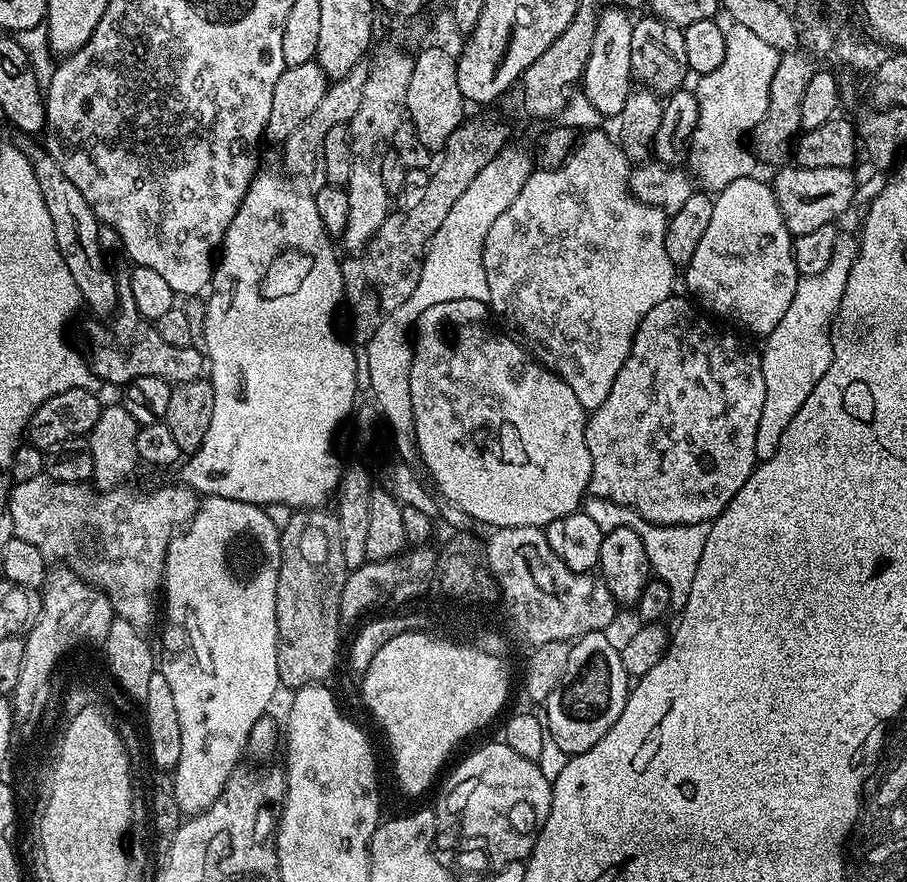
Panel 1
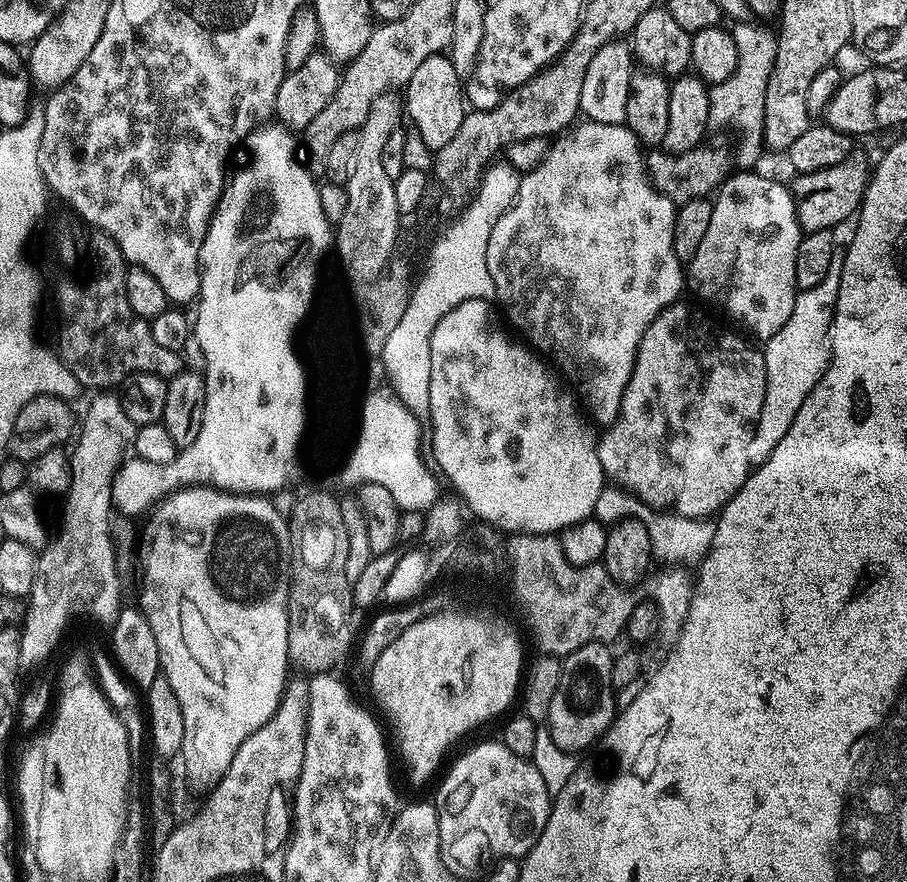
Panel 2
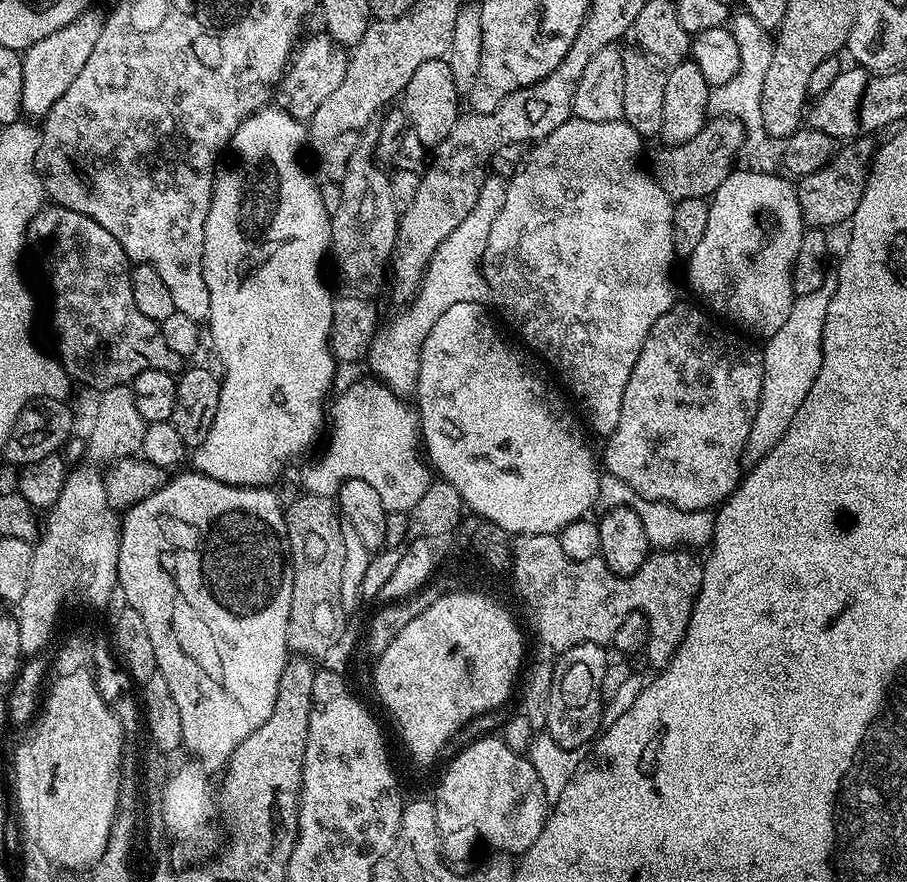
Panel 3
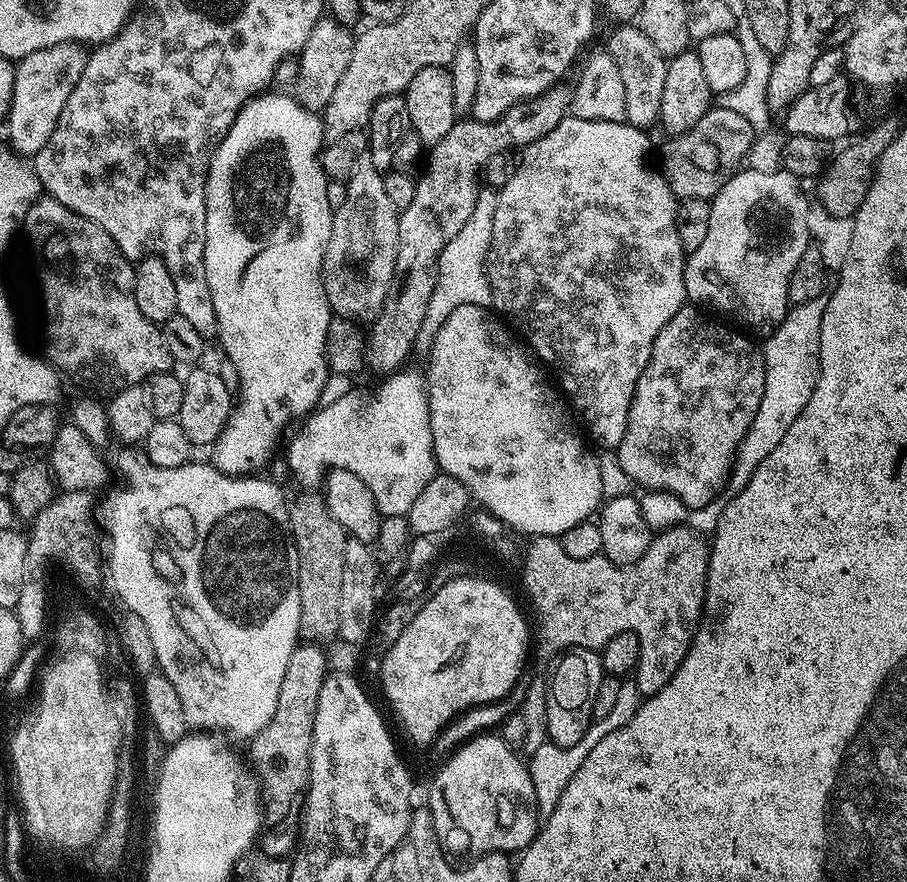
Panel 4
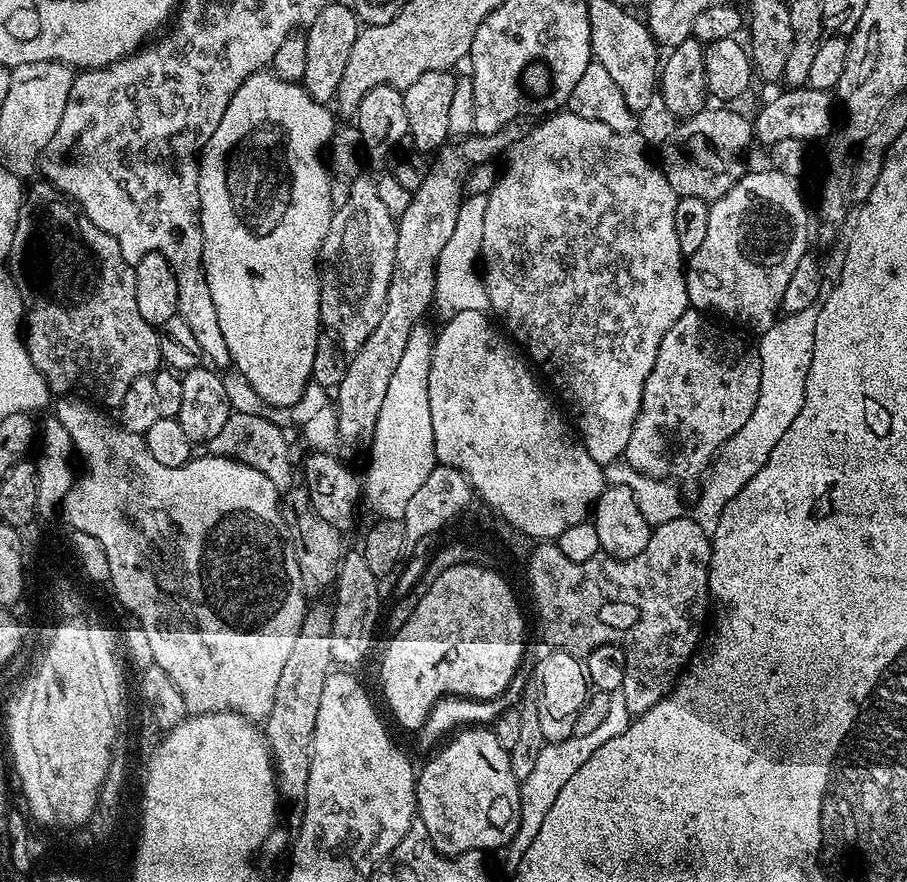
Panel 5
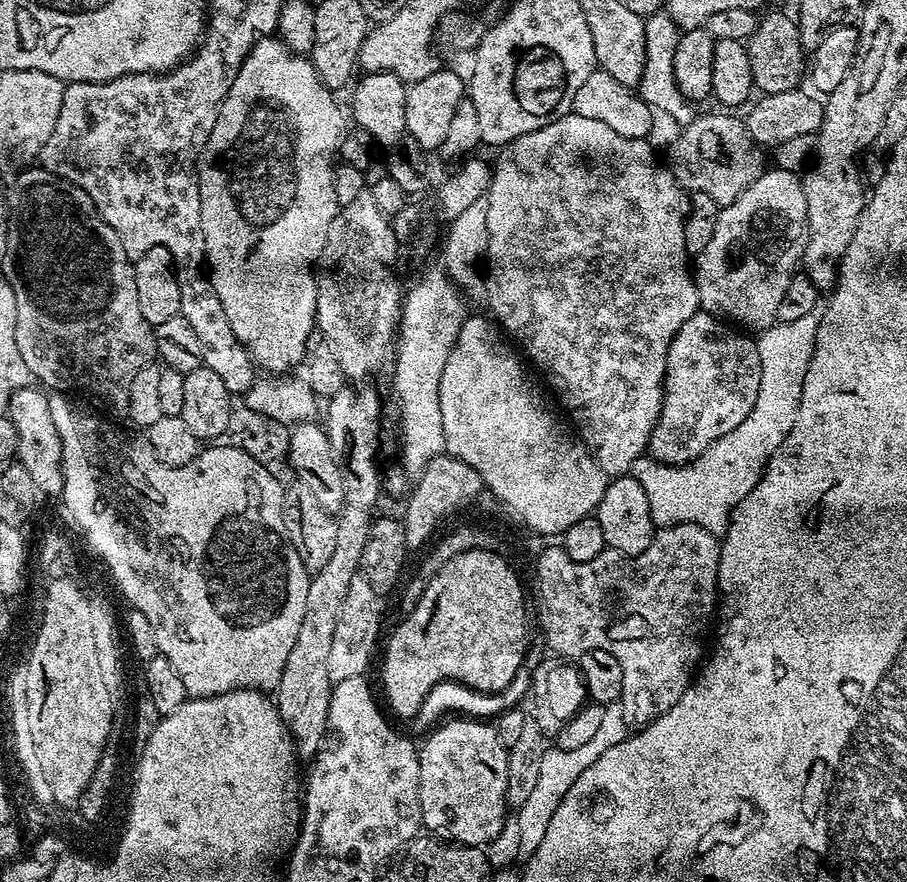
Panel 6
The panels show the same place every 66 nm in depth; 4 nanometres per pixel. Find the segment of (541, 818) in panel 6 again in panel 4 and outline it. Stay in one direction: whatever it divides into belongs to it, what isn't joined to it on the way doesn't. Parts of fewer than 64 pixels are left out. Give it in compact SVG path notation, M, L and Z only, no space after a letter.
M621 683L618 690L618 702L614 702L610 714L606 714L606 718L601 720L593 720L592 725L586 730L586 734L582 734L582 738L578 738L578 742L574 742L574 746L563 748L557 744L545 742L542 746L538 746L538 750L531 752L530 759L527 761L528 773L534 782L534 798L541 817L547 818L554 810L554 806L558 806L558 798L562 798L562 790L566 790L566 786L570 786L570 778L574 778L574 774L578 774L578 766L582 766L582 762L586 762L586 754L590 754L590 750L594 750L594 746L598 746L598 742L602 742L602 738L606 738L606 734L610 734L621 728L626 722L630 722L630 718L641 703L640 690L635 683Z

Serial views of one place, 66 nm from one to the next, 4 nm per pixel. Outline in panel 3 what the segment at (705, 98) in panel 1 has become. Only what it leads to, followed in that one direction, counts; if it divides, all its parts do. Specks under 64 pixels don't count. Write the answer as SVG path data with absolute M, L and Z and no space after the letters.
M740 12L731 19L730 27L739 48L738 73L730 82L713 88L708 93L708 110L712 116L728 116L743 124L745 130L745 149L747 151L760 147L767 141L765 127L762 126L762 85L767 68L773 57L775 41L771 33L757 24L748 13Z

